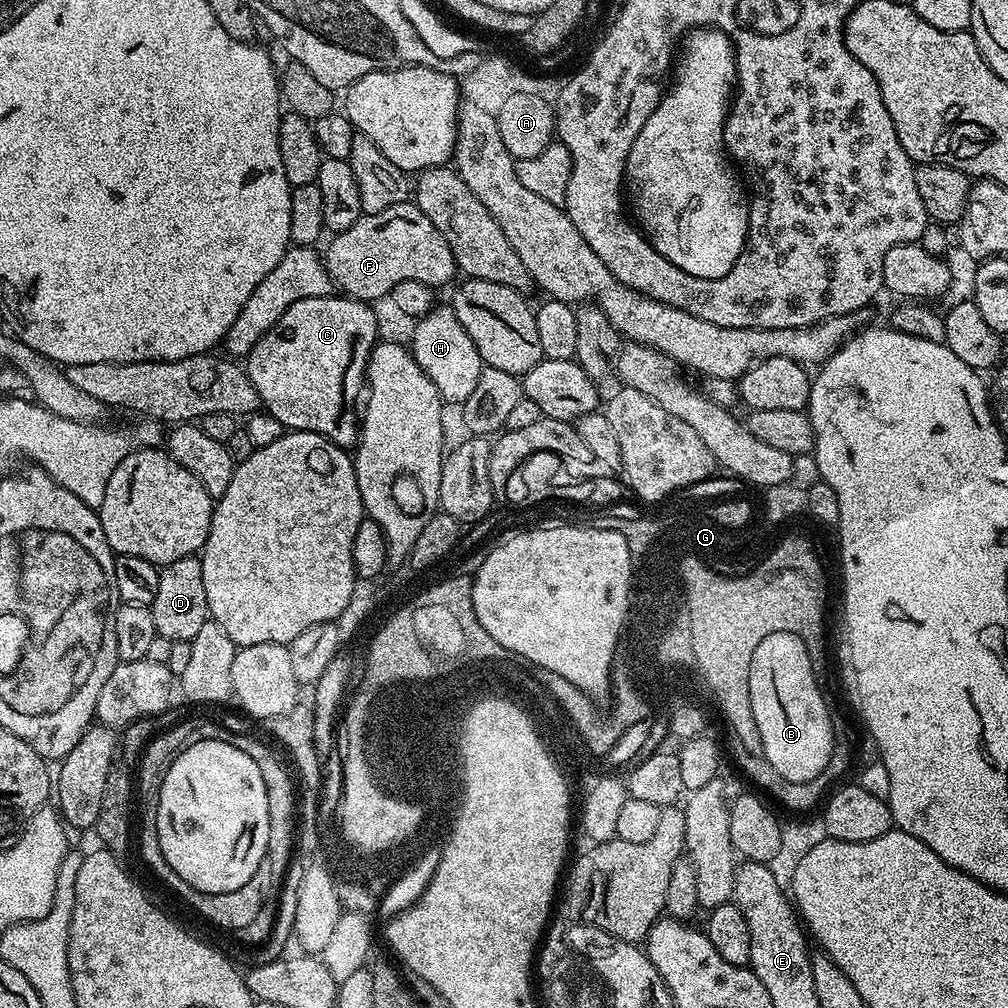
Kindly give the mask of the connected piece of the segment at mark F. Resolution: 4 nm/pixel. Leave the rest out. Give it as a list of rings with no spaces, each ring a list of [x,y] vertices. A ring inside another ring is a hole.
[[[405,202],[398,206],[390,206],[390,210],[382,210],[379,214],[363,214],[350,226],[350,230],[342,230],[331,237],[328,249],[323,249],[324,265],[330,274],[333,285],[343,295],[351,296],[354,300],[377,302],[389,295],[398,282],[422,282],[429,284],[433,290],[439,289],[439,284],[448,284],[452,275],[457,275],[456,259],[442,234],[438,234],[438,226],[422,214],[415,202]]]

